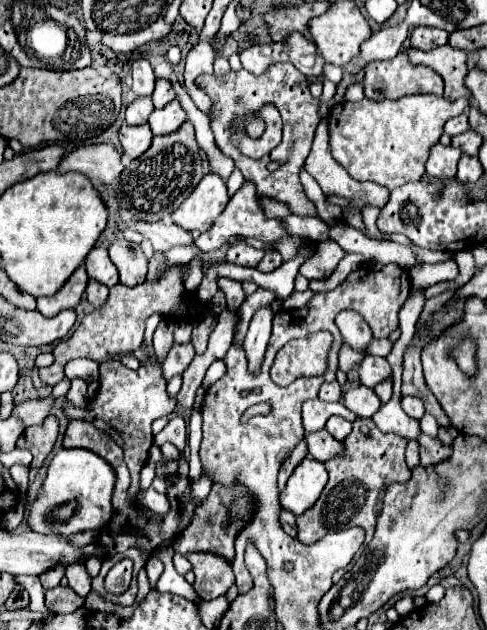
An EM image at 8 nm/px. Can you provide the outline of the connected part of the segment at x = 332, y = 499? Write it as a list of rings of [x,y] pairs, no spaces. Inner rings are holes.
[[[357,418],[353,422],[351,434],[343,440],[343,454],[335,456],[325,462],[325,468],[329,472],[329,482],[321,494],[321,498],[309,508],[309,512],[303,512],[297,516],[297,540],[301,544],[317,542],[321,540],[329,528],[335,526],[361,526],[365,530],[365,540],[360,551],[357,552],[351,563],[345,568],[333,574],[332,581],[337,582],[344,576],[353,564],[359,559],[373,538],[373,522],[377,520],[377,502],[379,496],[383,496],[383,490],[391,482],[401,482],[409,480],[411,470],[405,464],[405,444],[407,440],[397,436],[397,434],[385,434],[381,432],[373,420],[361,420]]]

